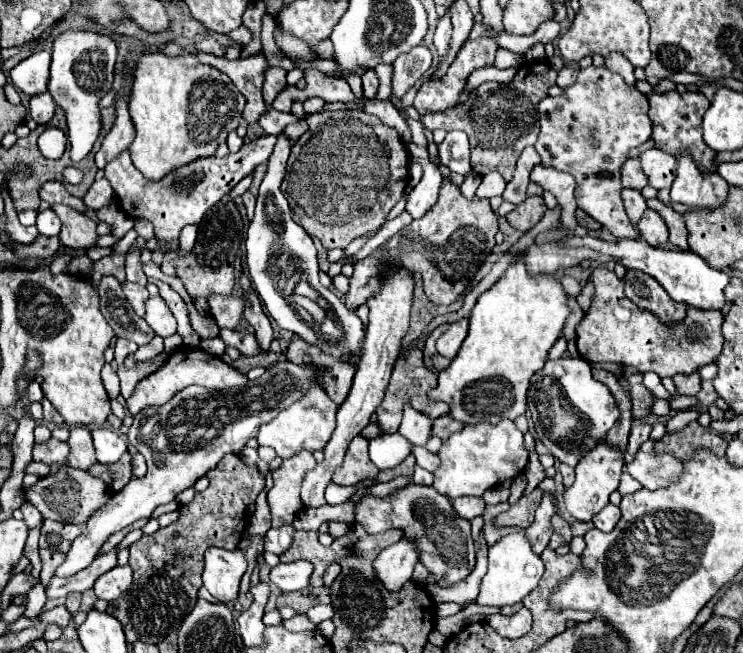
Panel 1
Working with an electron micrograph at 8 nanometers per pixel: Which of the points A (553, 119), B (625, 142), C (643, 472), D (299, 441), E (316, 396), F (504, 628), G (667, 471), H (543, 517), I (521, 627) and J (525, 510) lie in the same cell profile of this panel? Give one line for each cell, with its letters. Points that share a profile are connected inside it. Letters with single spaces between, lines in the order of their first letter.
A B
C G
D E
F I
H
J

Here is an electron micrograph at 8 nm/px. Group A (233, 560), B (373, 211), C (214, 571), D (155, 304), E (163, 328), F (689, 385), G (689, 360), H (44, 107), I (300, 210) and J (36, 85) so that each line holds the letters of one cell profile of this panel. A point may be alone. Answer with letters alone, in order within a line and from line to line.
A C
B I
D E
F
G
H
J

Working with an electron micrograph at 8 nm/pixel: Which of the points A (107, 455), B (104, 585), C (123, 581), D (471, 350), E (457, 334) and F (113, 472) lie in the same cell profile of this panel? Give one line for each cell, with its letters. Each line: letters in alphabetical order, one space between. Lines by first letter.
A
B C
D
E
F

